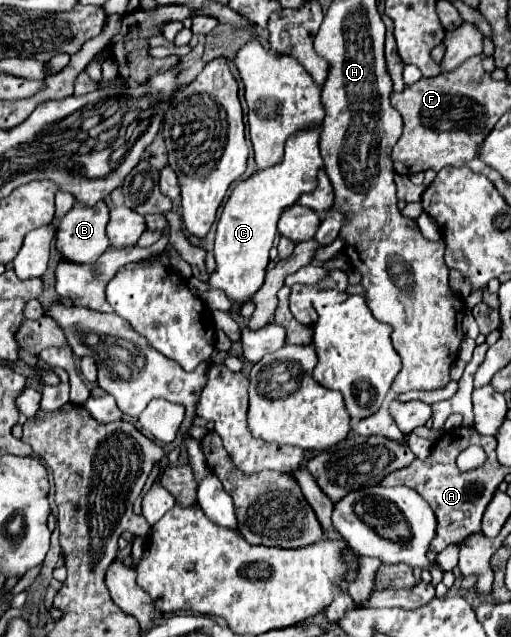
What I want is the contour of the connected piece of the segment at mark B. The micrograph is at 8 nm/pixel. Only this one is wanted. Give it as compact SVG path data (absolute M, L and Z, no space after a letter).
M99 200L95 206L85 206L81 202L75 202L73 208L59 220L55 228L55 246L61 256L61 260L75 262L75 264L91 264L95 262L107 248L109 248L109 238L105 234L109 222L109 208L103 200Z

